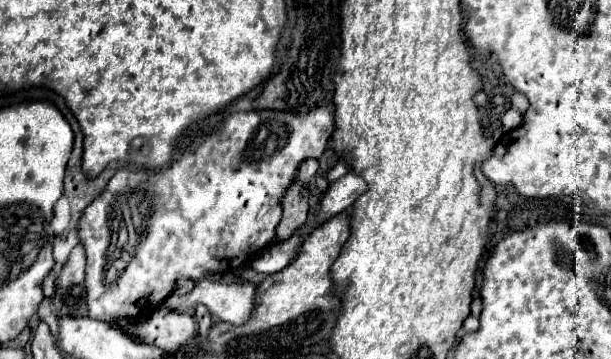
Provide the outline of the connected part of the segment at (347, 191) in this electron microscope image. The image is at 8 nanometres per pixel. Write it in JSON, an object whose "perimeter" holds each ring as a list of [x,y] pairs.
{"perimeter":[[[347,173],[343,175],[339,181],[331,183],[327,193],[321,199],[321,209],[319,209],[319,223],[329,221],[331,217],[335,217],[337,213],[347,211],[353,201],[367,189],[365,181],[357,175],[357,173]]]}

